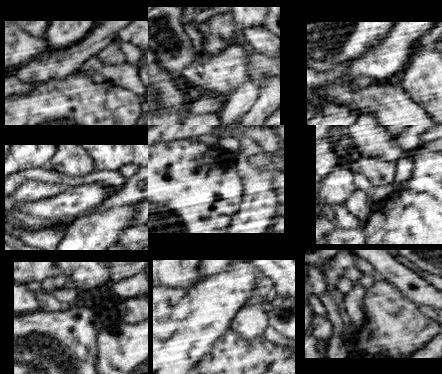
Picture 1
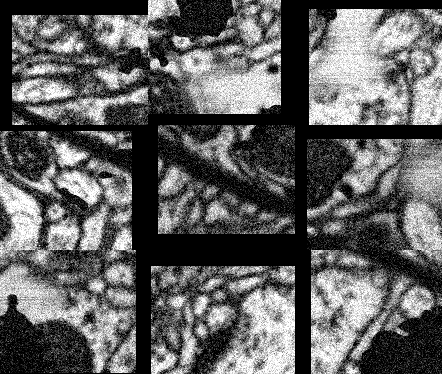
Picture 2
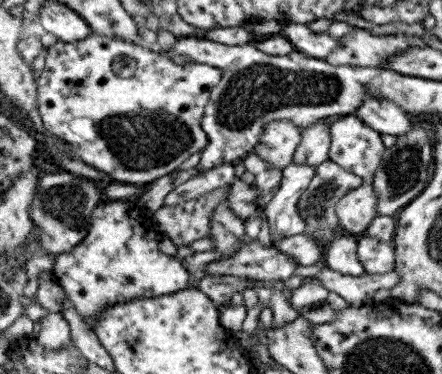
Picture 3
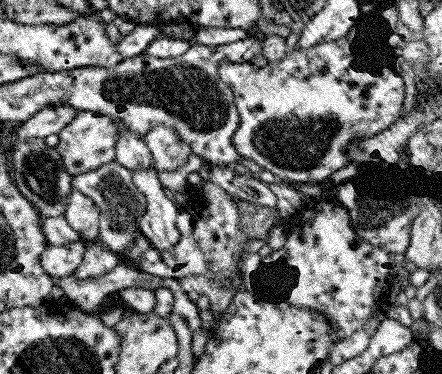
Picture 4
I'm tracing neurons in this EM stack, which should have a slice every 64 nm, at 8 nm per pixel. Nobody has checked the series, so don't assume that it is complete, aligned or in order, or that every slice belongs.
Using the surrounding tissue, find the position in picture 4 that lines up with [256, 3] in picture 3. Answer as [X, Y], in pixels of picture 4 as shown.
[185, 3]

